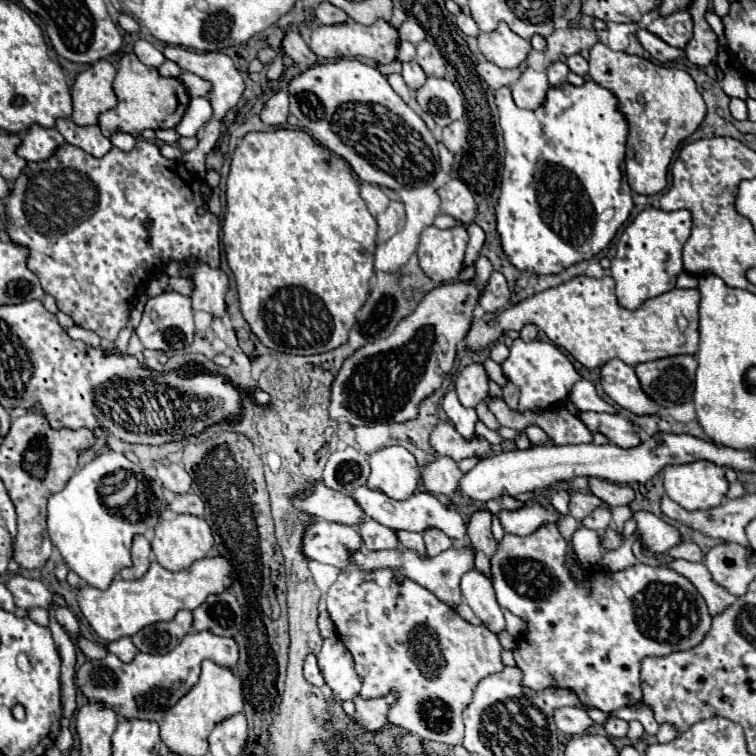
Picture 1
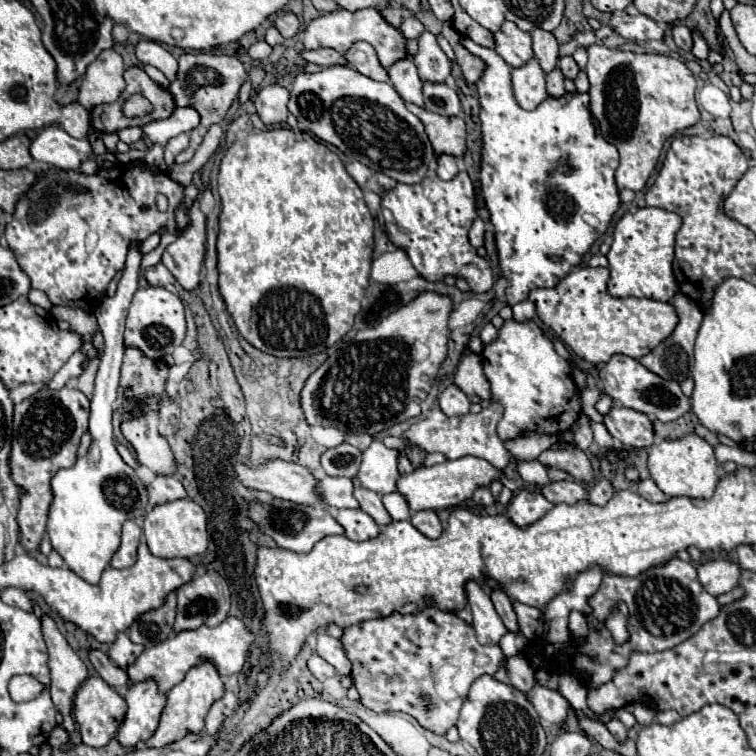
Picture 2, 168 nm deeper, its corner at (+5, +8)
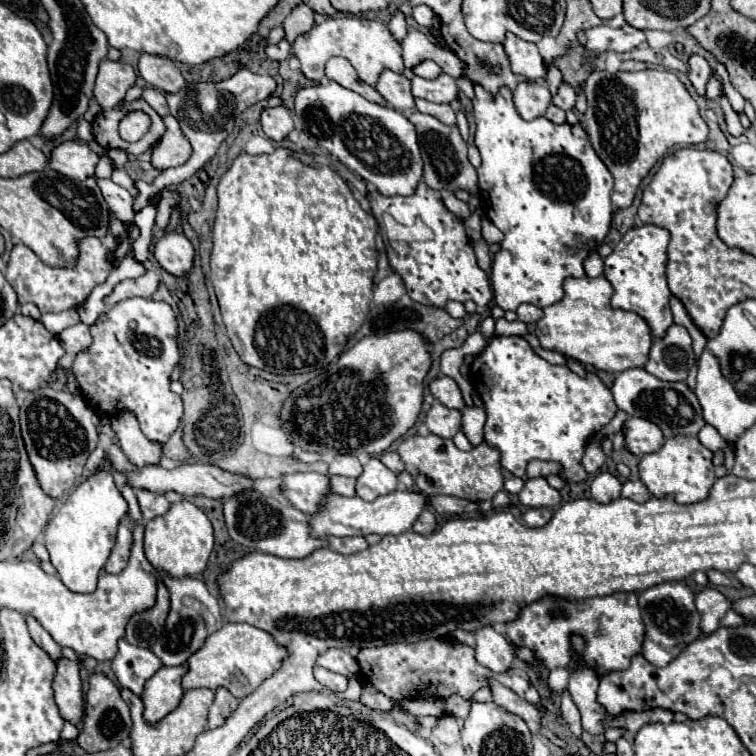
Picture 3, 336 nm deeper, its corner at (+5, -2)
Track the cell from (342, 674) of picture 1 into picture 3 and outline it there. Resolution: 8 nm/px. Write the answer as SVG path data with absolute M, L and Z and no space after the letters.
M328 649L326 653L322 653L318 659L316 659L316 665L328 669L328 671L334 671L334 673L340 673L344 677L356 677L360 667L358 667L358 661L344 649Z

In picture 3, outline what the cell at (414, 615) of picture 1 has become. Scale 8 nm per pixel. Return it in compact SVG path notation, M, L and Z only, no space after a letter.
M426 639L418 643L384 643L382 647L364 647L358 653L360 679L392 701L404 699L448 699L452 695L460 695L462 699L470 699L480 687L488 685L490 679L496 679L504 687L512 689L526 701L542 707L538 689L530 683L528 675L510 667L510 671L494 675L488 667L482 667L474 657L474 647L462 645L458 641L442 641L442 639Z

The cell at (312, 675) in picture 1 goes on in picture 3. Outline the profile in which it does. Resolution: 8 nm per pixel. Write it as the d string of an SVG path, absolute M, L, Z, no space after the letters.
M314 667L314 677L324 685L328 687L330 691L344 691L346 689L346 683L348 679L344 675L338 675L338 673L332 673L324 667Z

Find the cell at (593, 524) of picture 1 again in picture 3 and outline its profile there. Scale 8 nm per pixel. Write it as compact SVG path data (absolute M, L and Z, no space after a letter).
M598 473L590 485L592 497L598 503L610 503L614 499L620 499L620 481L612 473Z

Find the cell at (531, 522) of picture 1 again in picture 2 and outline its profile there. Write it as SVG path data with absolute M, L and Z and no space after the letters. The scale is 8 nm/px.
M520 491L508 505L506 515L510 521L516 525L530 525L530 521L538 521L538 517L544 517L554 505L542 497L542 493L532 493L532 491Z

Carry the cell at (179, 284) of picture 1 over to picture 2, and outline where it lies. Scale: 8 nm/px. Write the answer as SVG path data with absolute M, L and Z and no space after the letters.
M158 263L154 267L148 267L144 271L144 279L148 281L148 285L154 285L154 287L168 287L168 285L176 283L172 273L162 263Z

